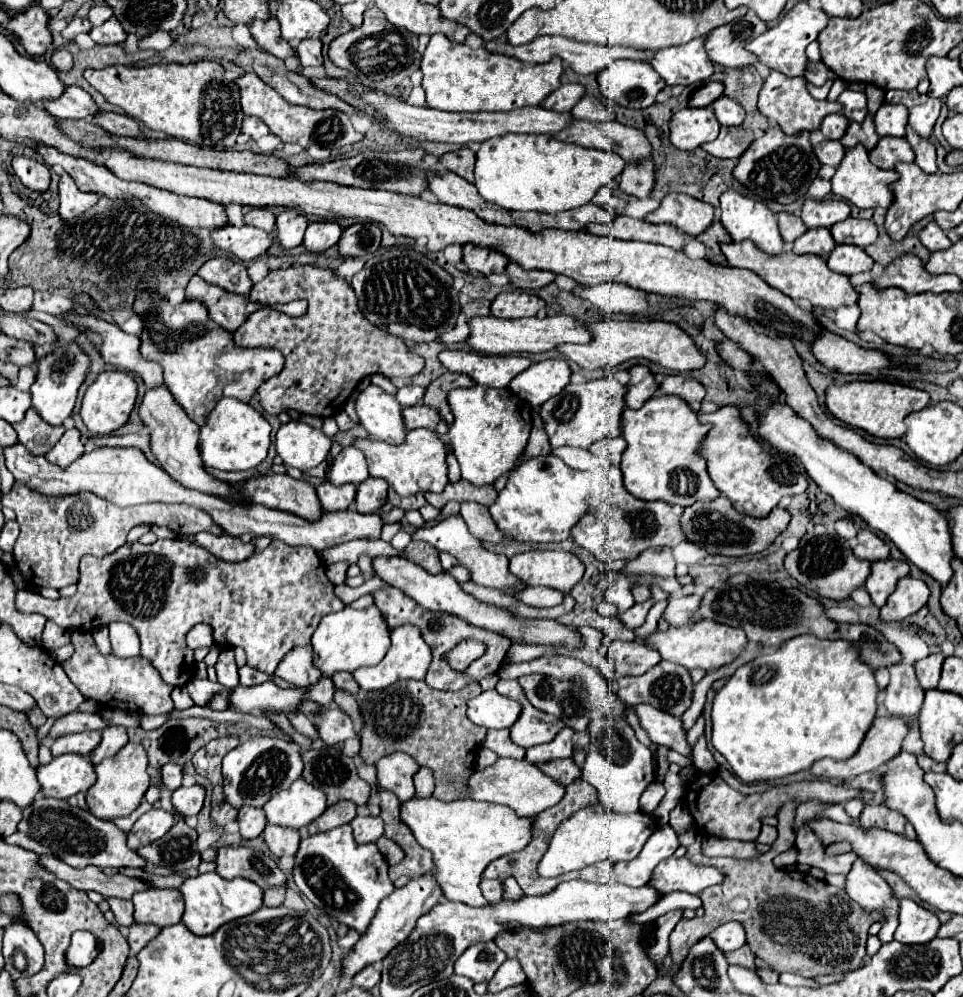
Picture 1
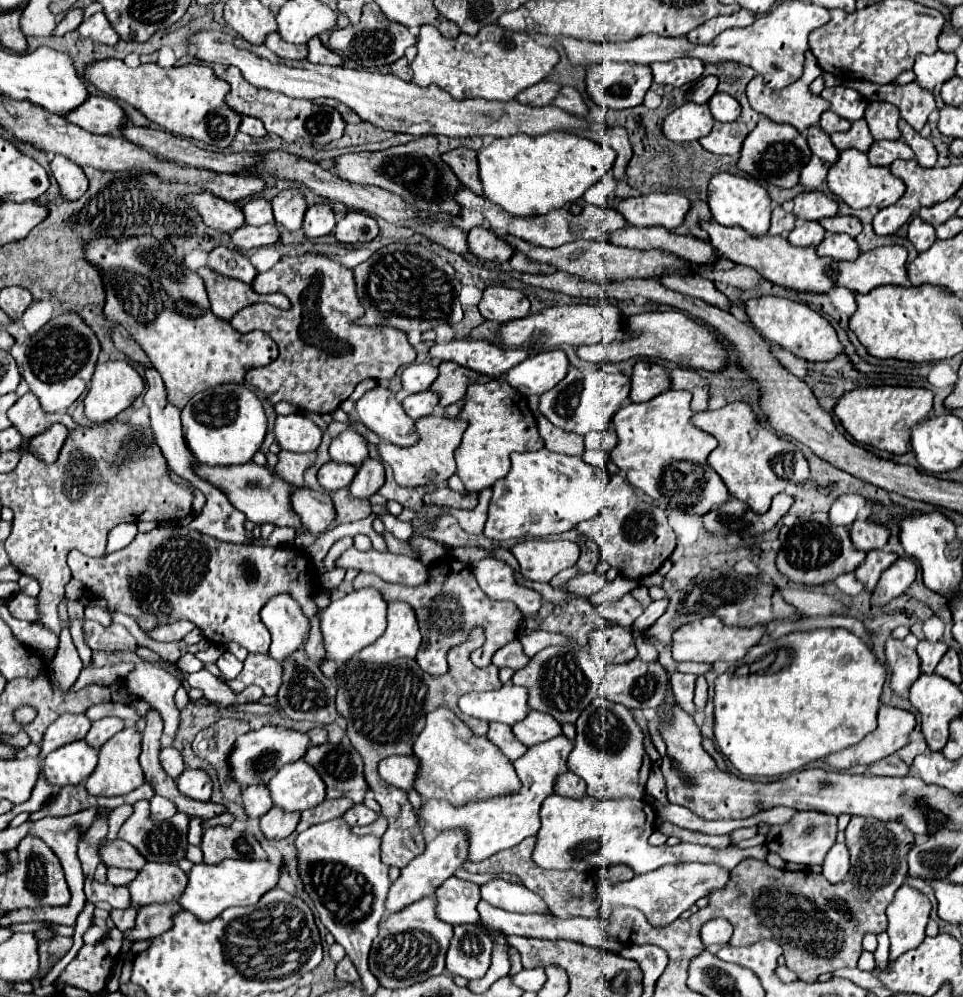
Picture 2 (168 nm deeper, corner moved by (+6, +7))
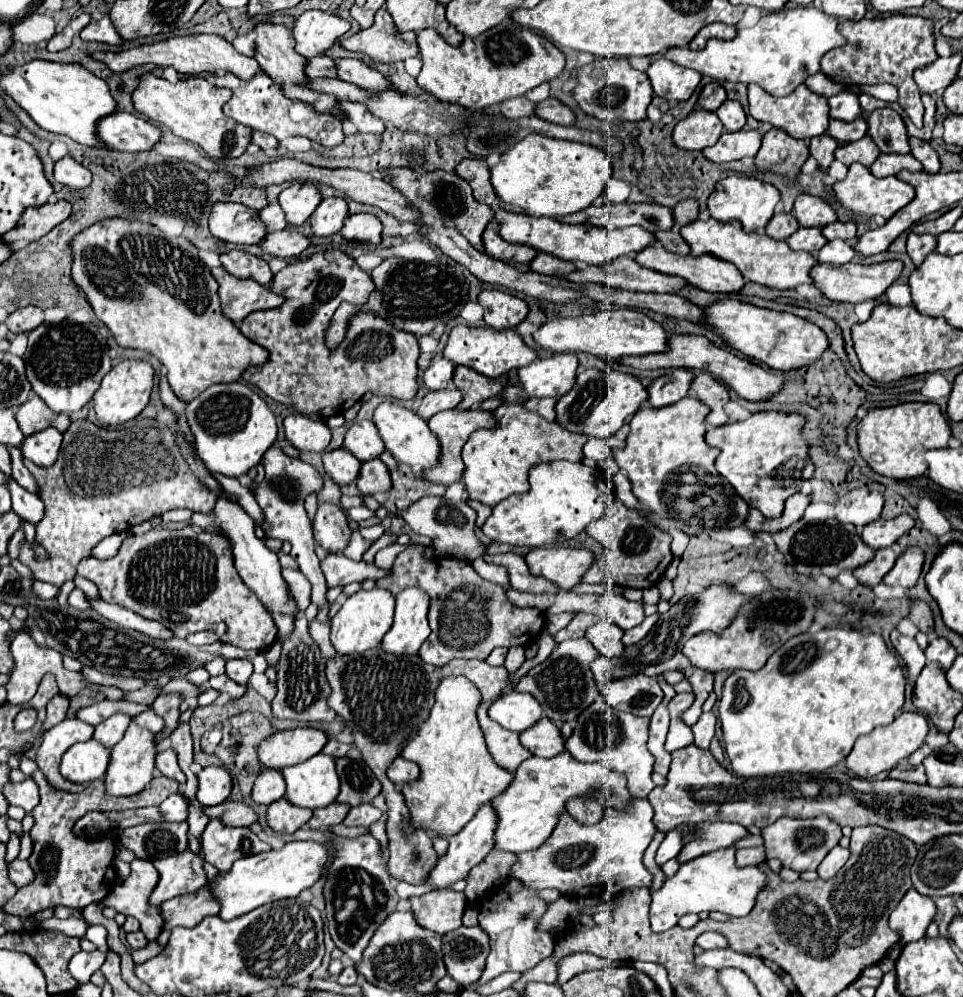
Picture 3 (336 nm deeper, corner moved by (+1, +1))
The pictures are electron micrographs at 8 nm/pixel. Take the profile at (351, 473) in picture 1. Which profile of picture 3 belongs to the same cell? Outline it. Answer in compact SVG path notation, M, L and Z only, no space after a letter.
M372 419L352 423L352 427L348 429L348 435L344 439L344 447L348 451L352 451L352 455L358 461L370 461L374 457L380 457L384 451L384 443L382 443Z

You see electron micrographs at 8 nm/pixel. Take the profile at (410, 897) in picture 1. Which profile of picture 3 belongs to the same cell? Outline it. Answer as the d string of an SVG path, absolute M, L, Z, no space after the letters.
M490 801L484 803L484 805L476 811L474 819L468 821L466 827L464 827L458 835L454 835L454 837L448 839L448 841L450 841L450 847L448 847L446 855L438 859L434 871L430 873L428 883L430 883L430 885L436 885L436 887L448 887L448 885L452 885L452 883L456 883L456 881L460 881L460 879L466 879L466 875L470 873L470 869L472 869L474 865L478 865L478 863L492 851L492 847L494 847L496 821L498 821L498 819L496 819L496 811L494 811L492 803L490 803Z

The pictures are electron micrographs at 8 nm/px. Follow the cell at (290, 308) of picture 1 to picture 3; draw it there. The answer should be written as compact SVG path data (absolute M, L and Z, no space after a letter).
M224 267L212 269L214 279L218 281L220 301L224 315L236 325L242 323L250 313L260 309L274 309L284 303L284 297L274 293L268 285L260 285L254 279L238 279L230 275Z

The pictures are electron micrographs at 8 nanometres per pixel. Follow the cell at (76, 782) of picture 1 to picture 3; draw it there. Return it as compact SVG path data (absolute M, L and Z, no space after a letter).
M90 739L86 743L72 745L60 763L60 771L72 783L88 783L98 777L104 777L110 761L110 749Z

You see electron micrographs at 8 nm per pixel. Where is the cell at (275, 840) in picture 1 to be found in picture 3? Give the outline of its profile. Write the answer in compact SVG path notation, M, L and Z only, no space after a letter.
M280 797L268 807L268 825L280 833L280 835L290 835L298 827L302 827L308 819L312 817L310 809L296 807L292 805L286 797Z

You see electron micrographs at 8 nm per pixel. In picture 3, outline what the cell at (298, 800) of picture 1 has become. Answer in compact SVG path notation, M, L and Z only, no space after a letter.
M318 753L304 763L284 767L282 775L286 779L286 797L298 807L328 807L340 791L336 759L324 753Z

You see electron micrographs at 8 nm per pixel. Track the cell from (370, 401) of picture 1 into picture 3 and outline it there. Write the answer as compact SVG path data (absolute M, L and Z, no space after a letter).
M384 401L376 407L374 411L374 423L380 431L380 437L386 445L386 449L392 453L392 457L400 463L406 463L414 469L430 469L434 465L438 465L438 457L440 457L440 441L438 437L428 429L428 423L418 417L414 411L404 409L392 401Z

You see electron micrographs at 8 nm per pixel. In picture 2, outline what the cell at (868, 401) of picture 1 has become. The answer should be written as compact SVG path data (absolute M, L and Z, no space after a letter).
M859 387L843 393L835 403L835 415L857 443L887 449L891 453L905 453L909 447L911 427L925 419L933 407L933 393L923 387Z

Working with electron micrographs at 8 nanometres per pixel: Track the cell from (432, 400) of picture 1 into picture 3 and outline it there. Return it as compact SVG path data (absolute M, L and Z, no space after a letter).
M458 365L454 371L454 385L464 395L458 409L470 409L474 403L482 403L486 399L500 395L510 385L510 379L508 379L508 375L490 379L490 377L470 369L470 367Z

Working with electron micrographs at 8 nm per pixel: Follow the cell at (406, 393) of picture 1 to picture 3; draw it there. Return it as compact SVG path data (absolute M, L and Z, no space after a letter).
M440 355L438 359L436 357L432 359L430 367L422 373L422 379L430 391L440 391L450 387L452 375L454 375L454 363L444 355Z

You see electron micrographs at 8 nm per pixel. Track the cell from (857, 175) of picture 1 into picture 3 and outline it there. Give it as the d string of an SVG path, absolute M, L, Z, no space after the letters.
M854 163L850 169L848 169L848 175L846 179L838 181L834 185L834 195L838 197L838 201L858 213L858 215L866 215L866 217L874 217L874 215L882 215L884 219L890 219L896 211L900 211L904 205L908 205L912 199L914 199L914 187L896 179L896 177L884 177L884 179L878 179L870 173L868 167L862 167L858 163Z

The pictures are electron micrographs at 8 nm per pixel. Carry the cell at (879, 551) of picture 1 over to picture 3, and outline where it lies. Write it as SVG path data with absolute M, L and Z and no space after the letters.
M898 515L890 521L876 519L862 529L862 541L866 541L866 545L870 545L872 549L890 547L912 527L914 527L914 519L910 515Z

